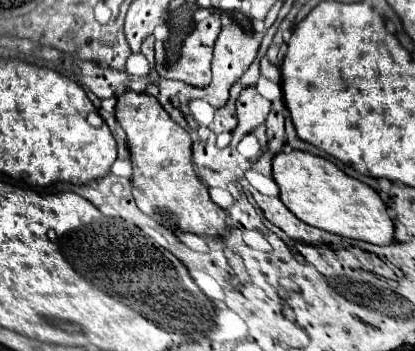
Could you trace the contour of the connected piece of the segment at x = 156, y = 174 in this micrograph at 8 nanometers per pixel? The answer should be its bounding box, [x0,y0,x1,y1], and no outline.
[115,90,227,236]

